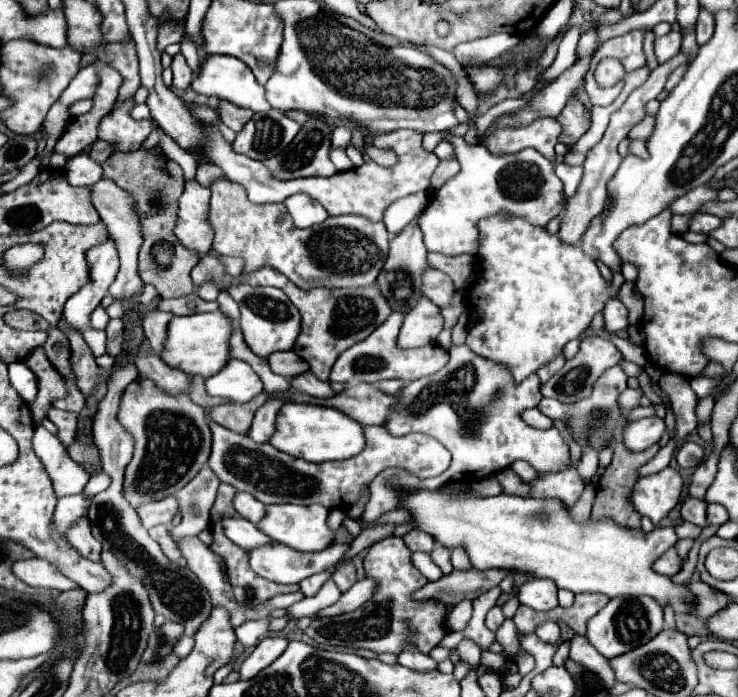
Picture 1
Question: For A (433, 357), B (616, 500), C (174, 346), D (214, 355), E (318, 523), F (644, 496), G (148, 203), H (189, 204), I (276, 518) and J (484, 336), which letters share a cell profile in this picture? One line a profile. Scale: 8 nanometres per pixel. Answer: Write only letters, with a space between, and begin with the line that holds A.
A
B
C D
E I
F
G
H
J

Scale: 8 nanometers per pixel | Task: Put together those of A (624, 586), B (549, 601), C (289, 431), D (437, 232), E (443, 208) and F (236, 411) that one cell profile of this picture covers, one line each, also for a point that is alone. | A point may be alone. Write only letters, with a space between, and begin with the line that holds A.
A
B
C
D E
F

